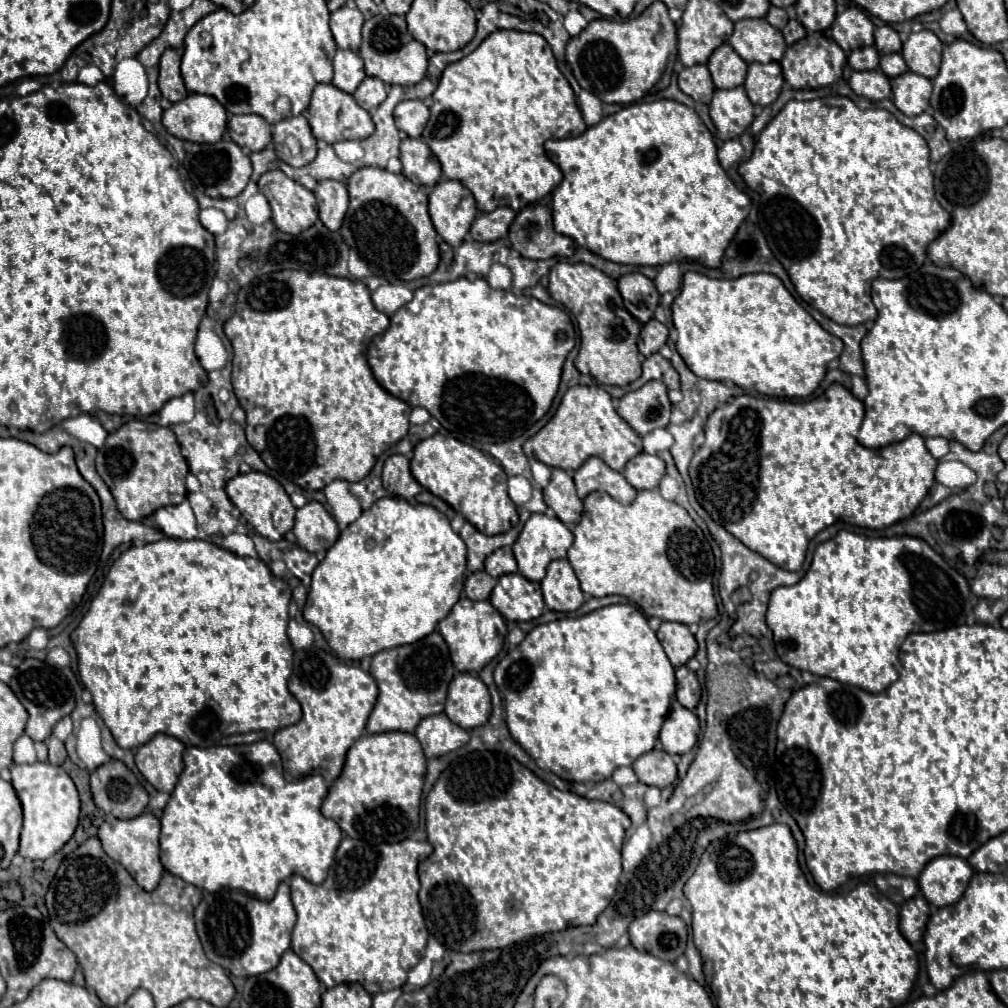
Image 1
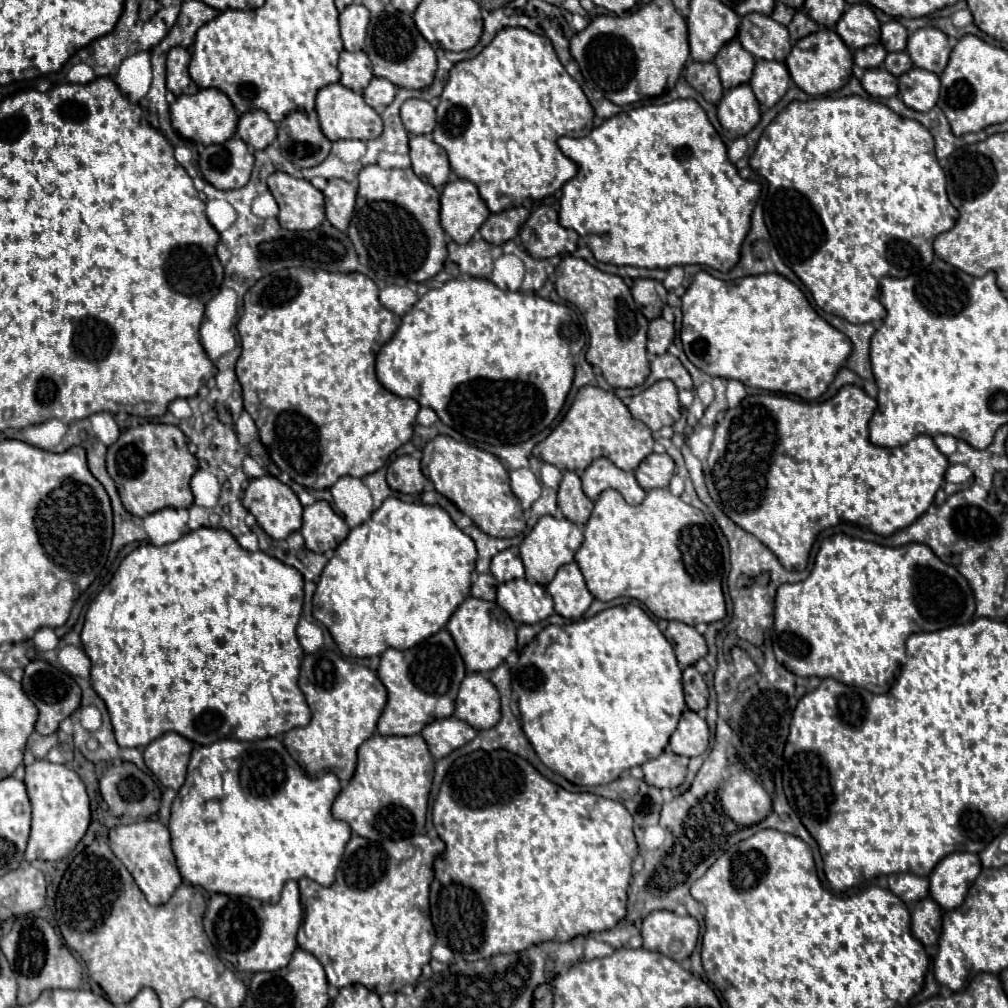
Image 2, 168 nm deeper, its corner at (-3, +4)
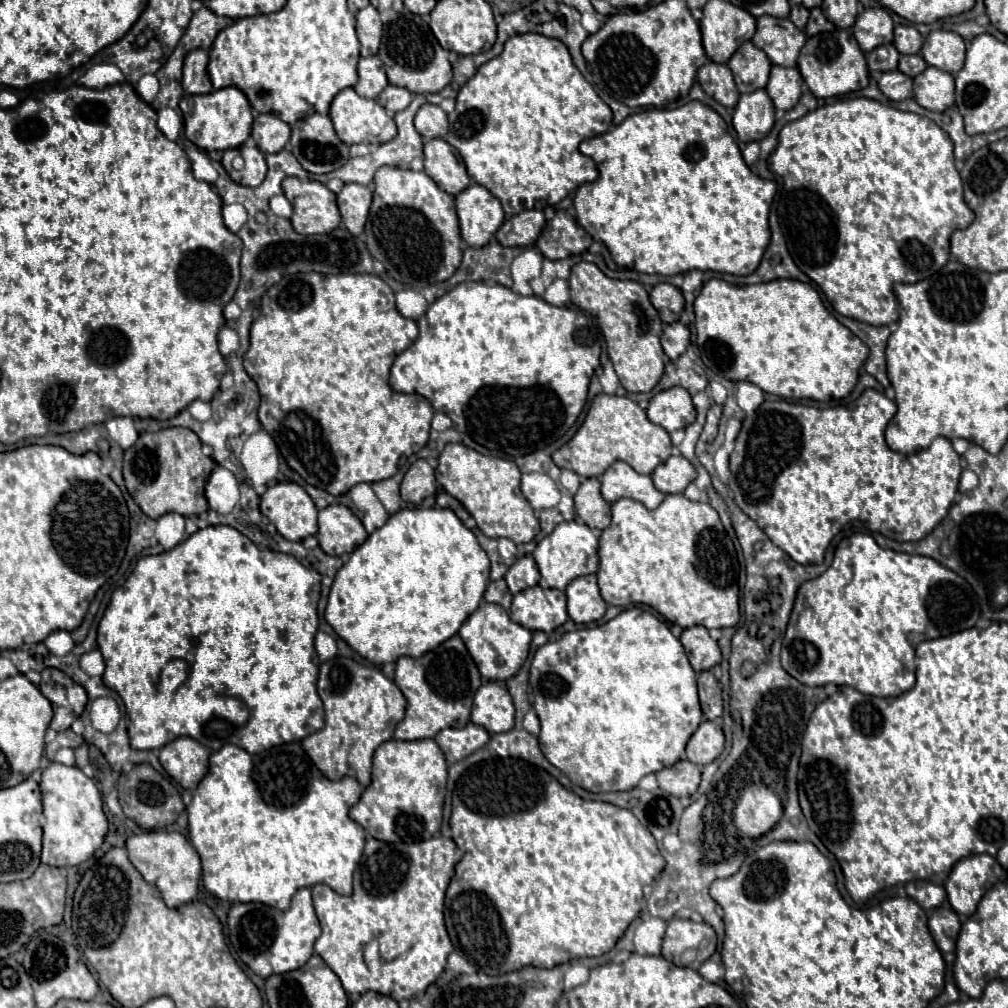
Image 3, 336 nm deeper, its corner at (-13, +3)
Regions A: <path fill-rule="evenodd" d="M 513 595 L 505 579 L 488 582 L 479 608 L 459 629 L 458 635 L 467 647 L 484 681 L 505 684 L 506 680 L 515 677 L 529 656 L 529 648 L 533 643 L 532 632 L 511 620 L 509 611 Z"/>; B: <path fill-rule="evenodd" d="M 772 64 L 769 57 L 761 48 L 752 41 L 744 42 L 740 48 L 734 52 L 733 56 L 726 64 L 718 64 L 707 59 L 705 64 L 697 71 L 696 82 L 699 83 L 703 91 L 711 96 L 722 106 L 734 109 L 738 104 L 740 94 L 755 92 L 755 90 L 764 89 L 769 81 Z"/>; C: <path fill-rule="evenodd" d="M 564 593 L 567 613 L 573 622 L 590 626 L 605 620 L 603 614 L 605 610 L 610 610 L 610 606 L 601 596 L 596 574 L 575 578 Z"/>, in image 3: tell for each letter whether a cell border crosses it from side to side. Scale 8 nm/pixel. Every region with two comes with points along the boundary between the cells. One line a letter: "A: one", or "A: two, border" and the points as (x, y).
A: two, border (484, 599), (492, 603), (498, 603), (508, 612)
B: two, border (727, 63), (726, 65), (730, 69), (733, 81), (740, 93)
C: one

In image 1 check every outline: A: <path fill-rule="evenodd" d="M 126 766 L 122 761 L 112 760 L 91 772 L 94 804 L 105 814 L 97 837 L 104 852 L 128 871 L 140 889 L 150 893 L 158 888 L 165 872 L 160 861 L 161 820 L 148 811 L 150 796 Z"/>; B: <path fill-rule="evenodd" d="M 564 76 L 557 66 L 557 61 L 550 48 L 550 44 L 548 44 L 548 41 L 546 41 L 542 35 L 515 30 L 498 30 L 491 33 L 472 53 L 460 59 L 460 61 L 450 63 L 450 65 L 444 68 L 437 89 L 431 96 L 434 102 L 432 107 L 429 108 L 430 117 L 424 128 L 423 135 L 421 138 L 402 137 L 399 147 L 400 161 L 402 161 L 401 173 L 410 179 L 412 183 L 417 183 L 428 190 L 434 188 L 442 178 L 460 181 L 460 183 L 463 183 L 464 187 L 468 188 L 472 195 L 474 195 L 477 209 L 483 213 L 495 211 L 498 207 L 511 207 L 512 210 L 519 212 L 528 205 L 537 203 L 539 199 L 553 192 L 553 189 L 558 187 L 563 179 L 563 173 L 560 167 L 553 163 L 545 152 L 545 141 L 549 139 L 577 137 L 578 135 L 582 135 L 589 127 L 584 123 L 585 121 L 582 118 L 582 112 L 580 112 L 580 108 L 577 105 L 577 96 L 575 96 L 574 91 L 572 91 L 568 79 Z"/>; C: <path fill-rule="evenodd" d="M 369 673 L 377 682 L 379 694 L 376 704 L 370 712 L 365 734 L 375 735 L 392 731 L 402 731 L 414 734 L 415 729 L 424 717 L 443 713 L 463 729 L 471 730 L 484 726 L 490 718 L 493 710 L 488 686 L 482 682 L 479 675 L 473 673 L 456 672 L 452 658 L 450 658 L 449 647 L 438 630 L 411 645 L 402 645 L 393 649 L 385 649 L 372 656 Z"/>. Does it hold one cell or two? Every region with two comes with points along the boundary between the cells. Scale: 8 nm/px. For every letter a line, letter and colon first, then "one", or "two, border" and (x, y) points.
A: two, border (147, 811), (145, 810), (139, 815), (125, 819), (118, 818), (112, 814), (105, 816)
B: two, border (421, 138), (437, 159), (443, 177)
C: two, border (456, 672), (448, 684), (447, 695), (444, 700), (444, 711)

